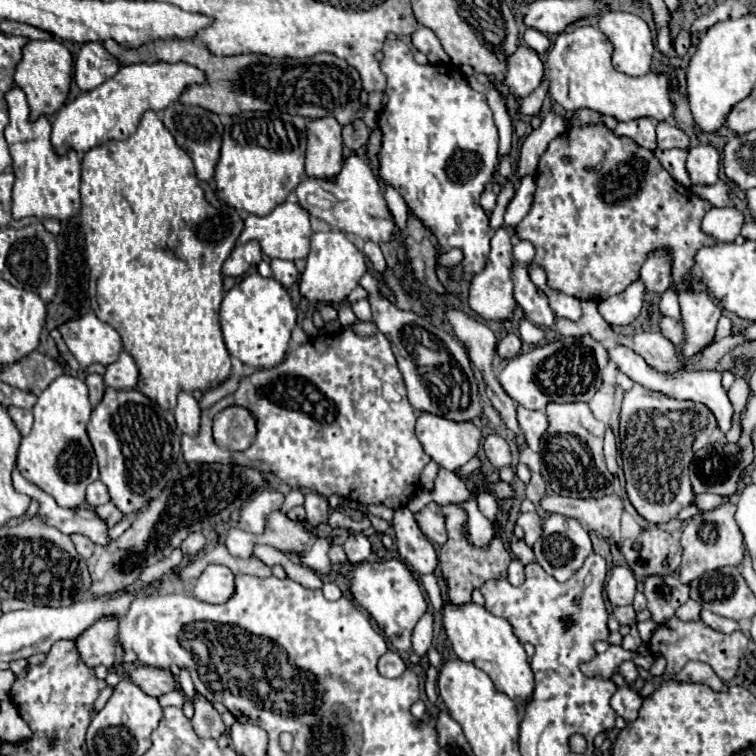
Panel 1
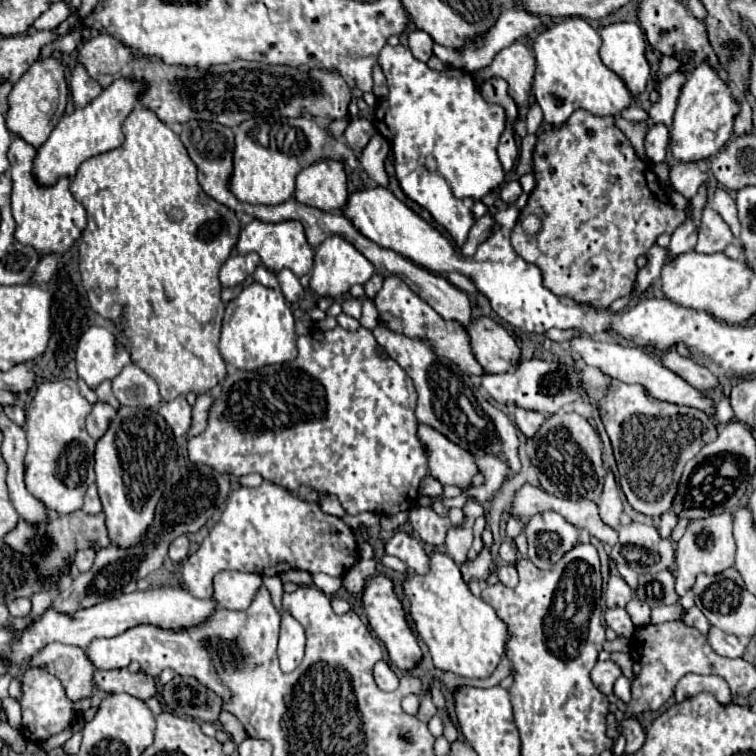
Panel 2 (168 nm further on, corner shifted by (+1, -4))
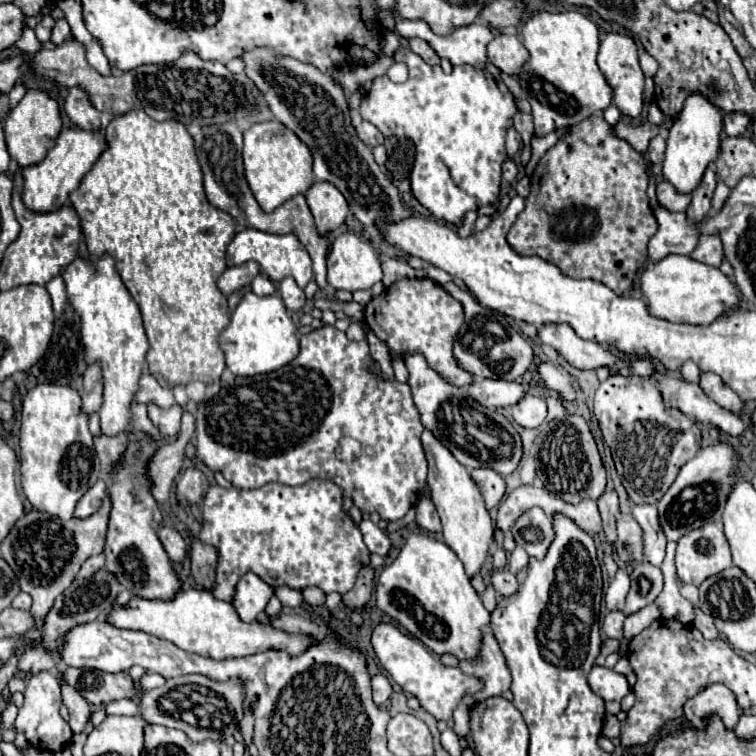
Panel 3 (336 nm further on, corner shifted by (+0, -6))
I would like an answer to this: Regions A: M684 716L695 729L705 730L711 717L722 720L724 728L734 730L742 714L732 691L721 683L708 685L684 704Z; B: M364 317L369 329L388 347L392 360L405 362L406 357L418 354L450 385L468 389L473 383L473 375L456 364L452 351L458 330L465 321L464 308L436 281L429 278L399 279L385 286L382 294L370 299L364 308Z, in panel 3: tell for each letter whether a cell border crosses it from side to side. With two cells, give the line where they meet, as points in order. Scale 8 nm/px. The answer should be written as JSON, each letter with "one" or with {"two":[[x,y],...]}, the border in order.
{"A":"one","B":"one"}

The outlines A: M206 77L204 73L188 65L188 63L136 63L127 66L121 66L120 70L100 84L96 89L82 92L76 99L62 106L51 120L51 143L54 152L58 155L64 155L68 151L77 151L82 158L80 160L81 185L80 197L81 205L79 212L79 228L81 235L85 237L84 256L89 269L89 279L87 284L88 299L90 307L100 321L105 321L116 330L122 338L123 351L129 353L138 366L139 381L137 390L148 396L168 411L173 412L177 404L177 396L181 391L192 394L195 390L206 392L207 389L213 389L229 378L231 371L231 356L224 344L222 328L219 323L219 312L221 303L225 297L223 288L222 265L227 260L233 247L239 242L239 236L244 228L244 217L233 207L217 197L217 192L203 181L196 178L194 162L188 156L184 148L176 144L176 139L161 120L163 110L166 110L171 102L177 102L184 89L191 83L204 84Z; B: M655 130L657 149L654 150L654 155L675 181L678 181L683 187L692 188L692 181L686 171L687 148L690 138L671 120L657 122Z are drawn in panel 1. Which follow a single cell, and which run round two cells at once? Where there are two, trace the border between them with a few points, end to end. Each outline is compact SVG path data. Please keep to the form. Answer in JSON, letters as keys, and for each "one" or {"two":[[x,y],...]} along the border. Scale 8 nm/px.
{"A":{"two":[[159,113],[147,110],[125,138],[106,141],[82,155]]},"B":{"two":[[657,148],[679,147],[686,150]]}}

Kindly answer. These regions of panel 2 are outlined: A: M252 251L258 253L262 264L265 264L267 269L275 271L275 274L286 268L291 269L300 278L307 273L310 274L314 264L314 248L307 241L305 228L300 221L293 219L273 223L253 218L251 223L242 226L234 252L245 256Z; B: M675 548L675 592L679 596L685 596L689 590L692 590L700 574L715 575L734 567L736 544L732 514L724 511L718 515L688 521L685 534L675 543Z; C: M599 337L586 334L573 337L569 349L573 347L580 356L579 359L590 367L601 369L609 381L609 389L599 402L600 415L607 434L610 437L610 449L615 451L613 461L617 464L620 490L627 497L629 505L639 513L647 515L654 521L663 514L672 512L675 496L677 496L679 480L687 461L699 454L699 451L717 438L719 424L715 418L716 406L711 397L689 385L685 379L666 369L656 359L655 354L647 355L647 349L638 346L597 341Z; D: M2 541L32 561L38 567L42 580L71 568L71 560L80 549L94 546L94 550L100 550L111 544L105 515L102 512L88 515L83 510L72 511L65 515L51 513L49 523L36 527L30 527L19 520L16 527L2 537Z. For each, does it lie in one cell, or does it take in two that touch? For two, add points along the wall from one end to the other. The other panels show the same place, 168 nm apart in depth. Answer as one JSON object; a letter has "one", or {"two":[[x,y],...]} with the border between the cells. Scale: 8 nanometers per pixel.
{"A":"one","B":"one","C":{"two":[[611,380],[638,383],[658,400],[692,406],[703,410],[713,418]]},"D":"one"}

